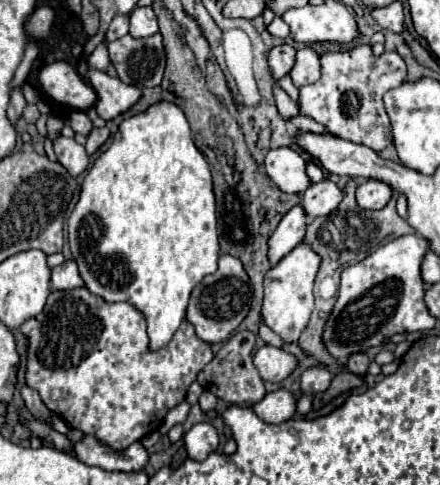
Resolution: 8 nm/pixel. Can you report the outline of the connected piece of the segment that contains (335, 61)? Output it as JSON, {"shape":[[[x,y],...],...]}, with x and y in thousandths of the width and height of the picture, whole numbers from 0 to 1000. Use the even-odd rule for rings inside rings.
{"shape":[[[807,95],[793,107],[743,107],[730,115],[730,161],[680,186],[684,235],[734,256],[766,285],[839,301],[843,309],[870,309],[893,293],[870,194],[916,173],[920,157],[920,128],[898,107],[848,115],[843,95]]]}

